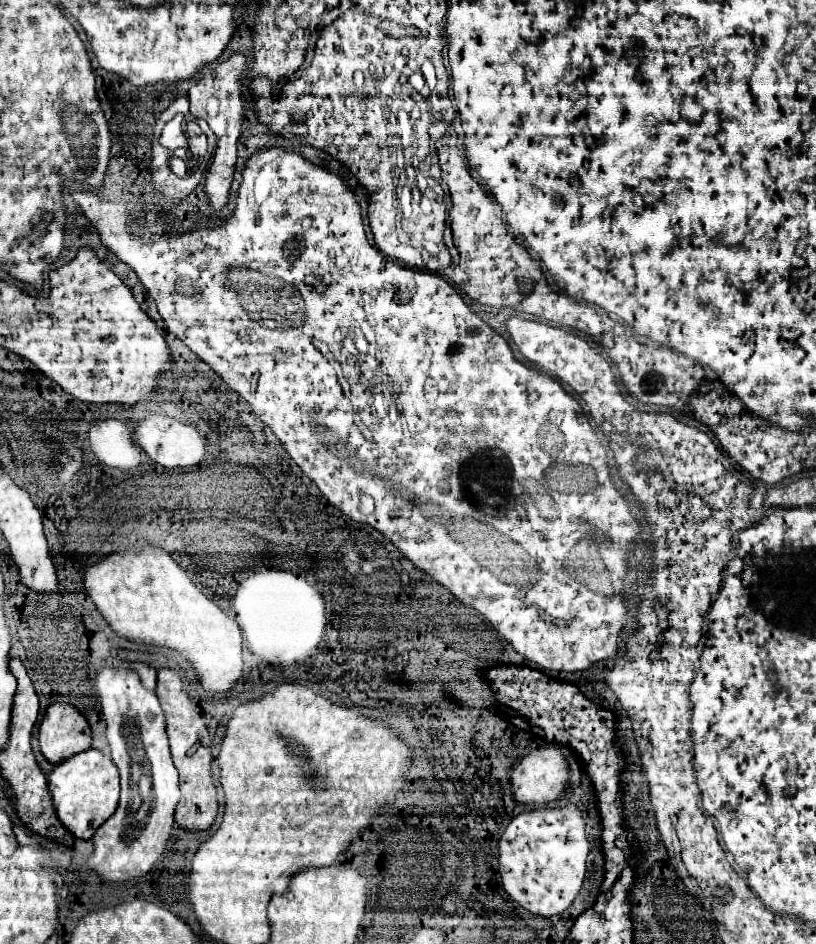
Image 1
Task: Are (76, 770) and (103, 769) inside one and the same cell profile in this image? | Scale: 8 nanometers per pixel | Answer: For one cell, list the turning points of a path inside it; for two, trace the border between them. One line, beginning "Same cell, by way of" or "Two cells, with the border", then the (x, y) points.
Same cell, by way of (88, 778)

